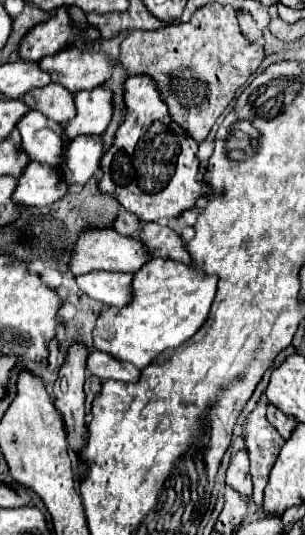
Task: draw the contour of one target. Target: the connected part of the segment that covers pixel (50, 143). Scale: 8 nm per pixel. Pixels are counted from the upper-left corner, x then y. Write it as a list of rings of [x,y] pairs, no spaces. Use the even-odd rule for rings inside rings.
[[[31,110],[21,118],[17,124],[17,130],[23,138],[23,148],[29,154],[31,160],[59,166],[63,160],[63,148],[67,148],[67,136],[63,144],[63,128],[61,124],[51,122],[47,116],[43,116],[37,110]]]

